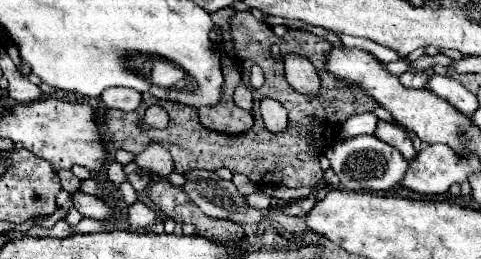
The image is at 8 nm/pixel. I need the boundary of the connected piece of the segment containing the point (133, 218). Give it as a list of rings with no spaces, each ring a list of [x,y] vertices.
[[[134,201],[134,205],[128,207],[128,221],[132,231],[144,231],[154,223],[154,219],[156,213],[150,207],[146,207],[142,201]]]

